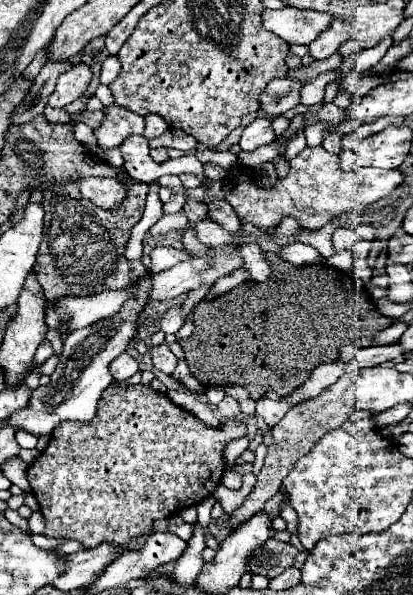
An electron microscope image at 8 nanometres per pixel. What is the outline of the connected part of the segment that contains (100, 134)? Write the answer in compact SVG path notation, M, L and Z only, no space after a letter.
M110 105L104 107L104 121L100 127L94 129L98 147L114 149L130 135L142 135L144 131L144 117L132 113L126 107Z

